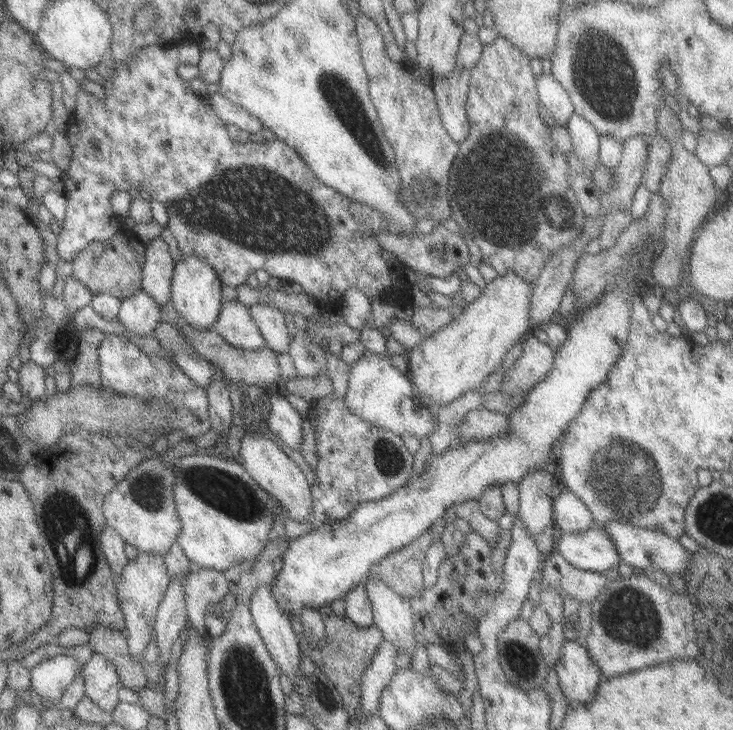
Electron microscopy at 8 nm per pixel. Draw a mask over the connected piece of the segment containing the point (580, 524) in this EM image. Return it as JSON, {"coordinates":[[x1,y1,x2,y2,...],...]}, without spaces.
{"coordinates":[[559,488,553,499,553,524,562,532,584,532,595,522,590,510,572,491]]}

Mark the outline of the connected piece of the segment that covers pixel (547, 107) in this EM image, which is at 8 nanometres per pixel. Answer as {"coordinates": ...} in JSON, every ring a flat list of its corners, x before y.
{"coordinates":[[543,72,537,77,537,93,551,124,555,127,567,128,568,121,573,115,573,104,564,87,552,73]]}

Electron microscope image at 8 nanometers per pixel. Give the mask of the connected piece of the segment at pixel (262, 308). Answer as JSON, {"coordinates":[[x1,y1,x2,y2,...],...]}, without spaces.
{"coordinates":[[264,304,248,307,248,315,259,328,268,348,286,354,289,351,290,337,284,321,284,312]]}

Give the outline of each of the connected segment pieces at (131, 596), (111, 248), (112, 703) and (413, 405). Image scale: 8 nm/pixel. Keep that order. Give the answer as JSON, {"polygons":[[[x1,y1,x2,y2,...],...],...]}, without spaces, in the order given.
{"polygons":[[[139,552,134,560,125,564,124,570,117,581,117,599,123,612,125,628,122,631,130,647,130,655,134,661,141,662,142,655,152,641,152,630,155,616,167,591,170,577,166,573,165,555]],[[118,232,112,239,94,242,83,248,71,261,72,274,92,292,92,295,107,293,121,302,127,297,136,295,141,288,141,270,145,263,144,244,129,238,124,232]],[[94,652,83,665,85,696,103,712,112,713,119,704,120,680,112,662]],[[366,349,363,356,349,367,348,387,343,399,346,408,348,408,350,412,353,412,357,418,368,424,398,434,400,438,404,436,404,434,408,434,408,436,414,436,420,440,430,437,430,434,437,429,438,419,435,411,429,406,419,402,412,381,407,374,400,372,400,370,391,363,389,355,382,356]]]}

